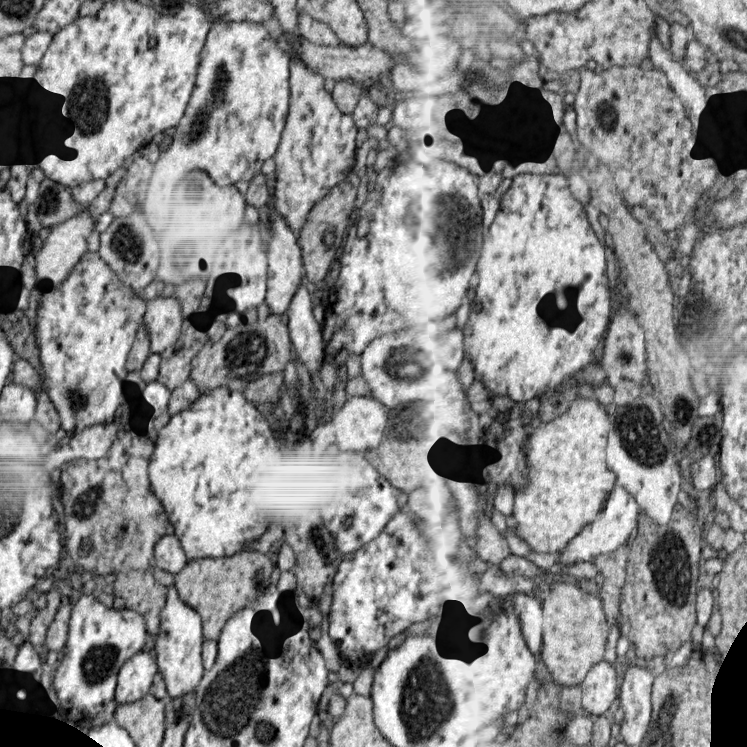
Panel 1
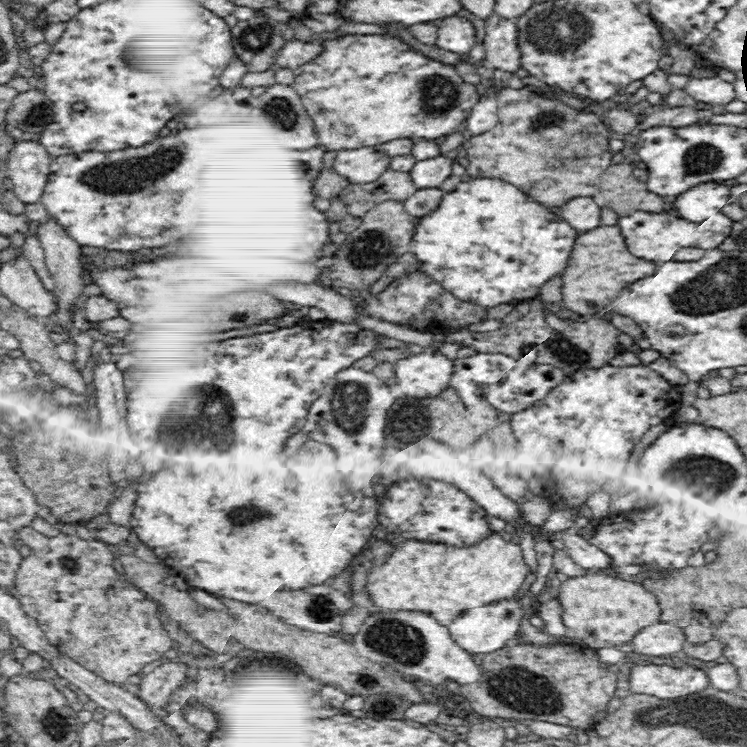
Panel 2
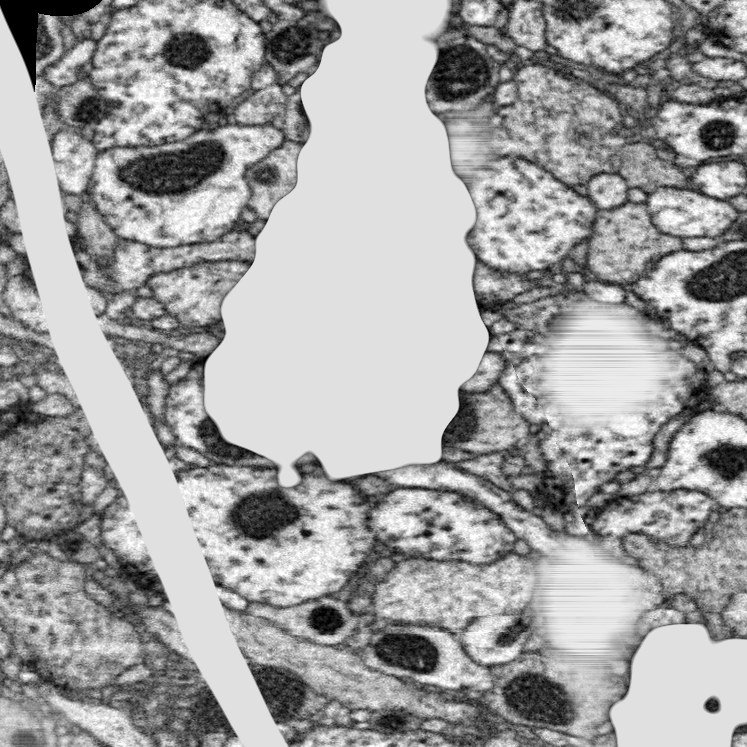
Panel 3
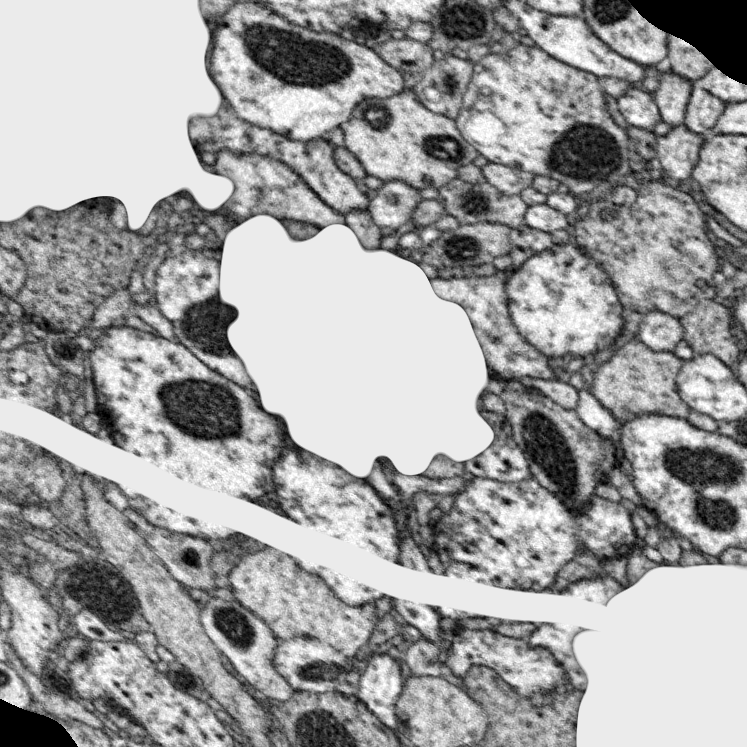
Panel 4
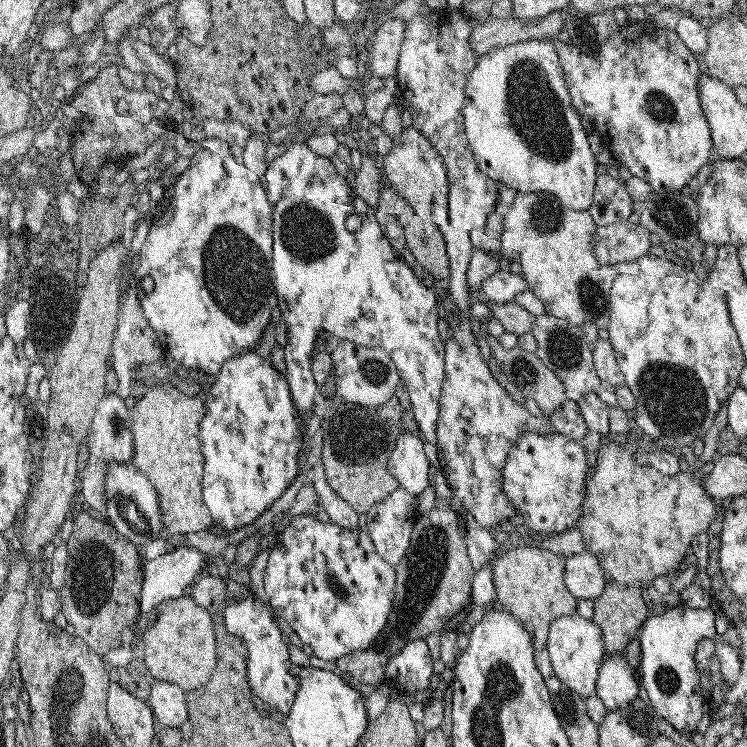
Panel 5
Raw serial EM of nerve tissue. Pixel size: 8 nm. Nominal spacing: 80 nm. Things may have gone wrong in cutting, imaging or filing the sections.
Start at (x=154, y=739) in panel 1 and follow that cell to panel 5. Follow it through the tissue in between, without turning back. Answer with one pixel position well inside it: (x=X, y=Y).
(x=624, y=736)

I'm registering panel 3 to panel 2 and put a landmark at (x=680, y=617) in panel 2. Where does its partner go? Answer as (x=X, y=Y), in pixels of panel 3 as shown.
(x=677, y=603)

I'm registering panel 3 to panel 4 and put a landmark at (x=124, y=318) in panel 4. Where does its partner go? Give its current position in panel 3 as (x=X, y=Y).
(x=110, y=487)

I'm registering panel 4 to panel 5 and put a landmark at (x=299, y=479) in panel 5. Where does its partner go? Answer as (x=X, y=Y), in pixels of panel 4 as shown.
(x=400, y=494)

